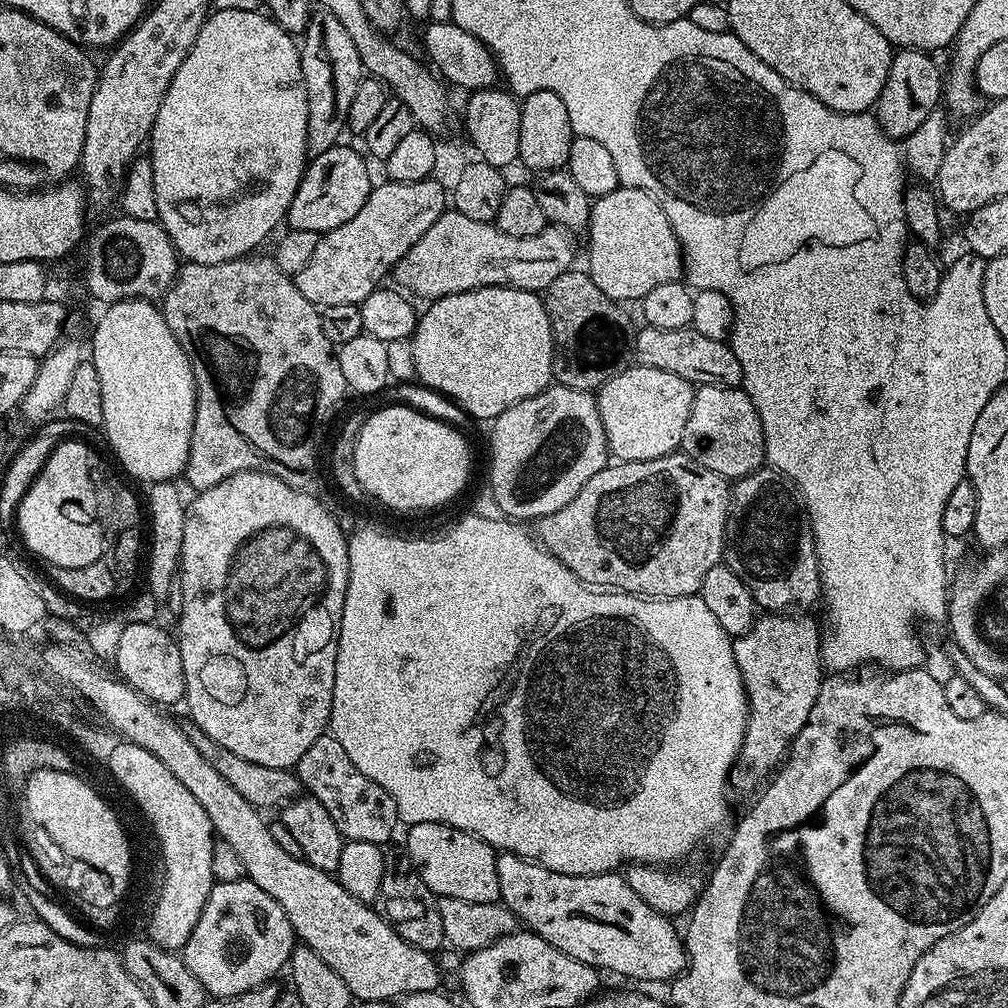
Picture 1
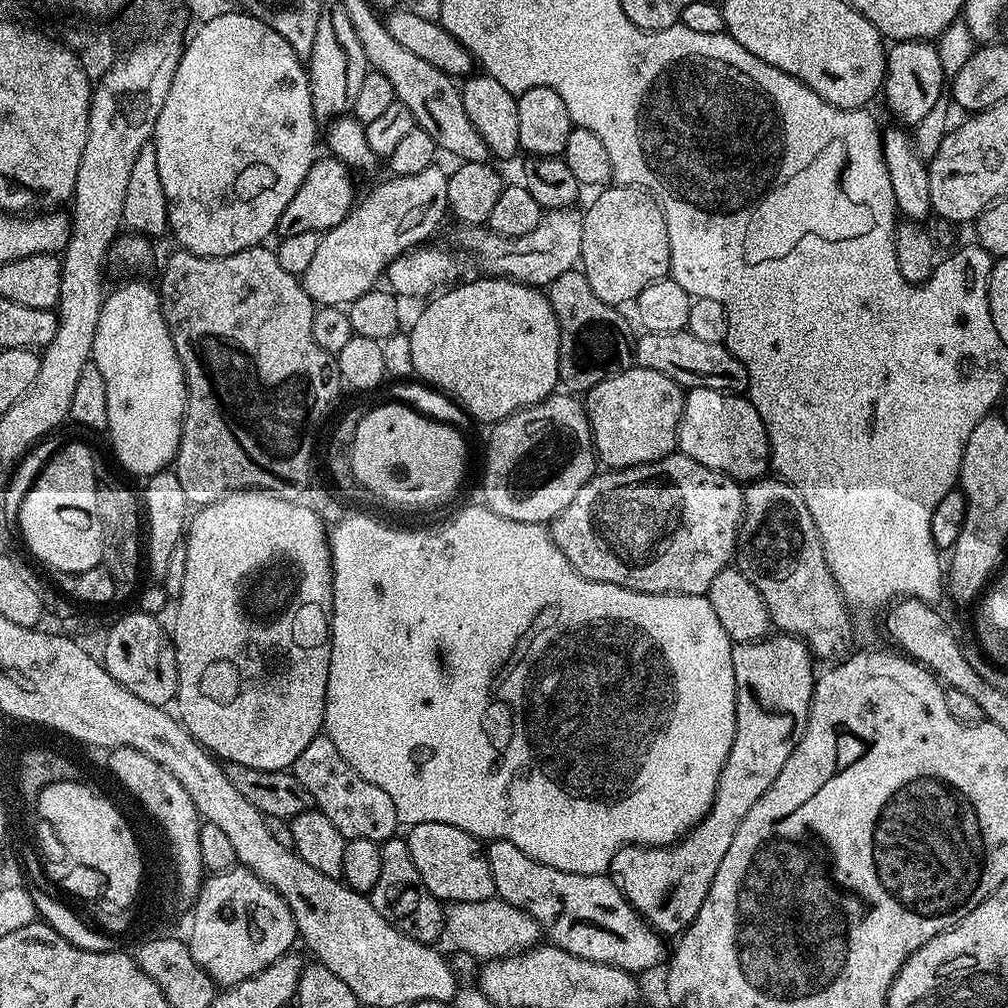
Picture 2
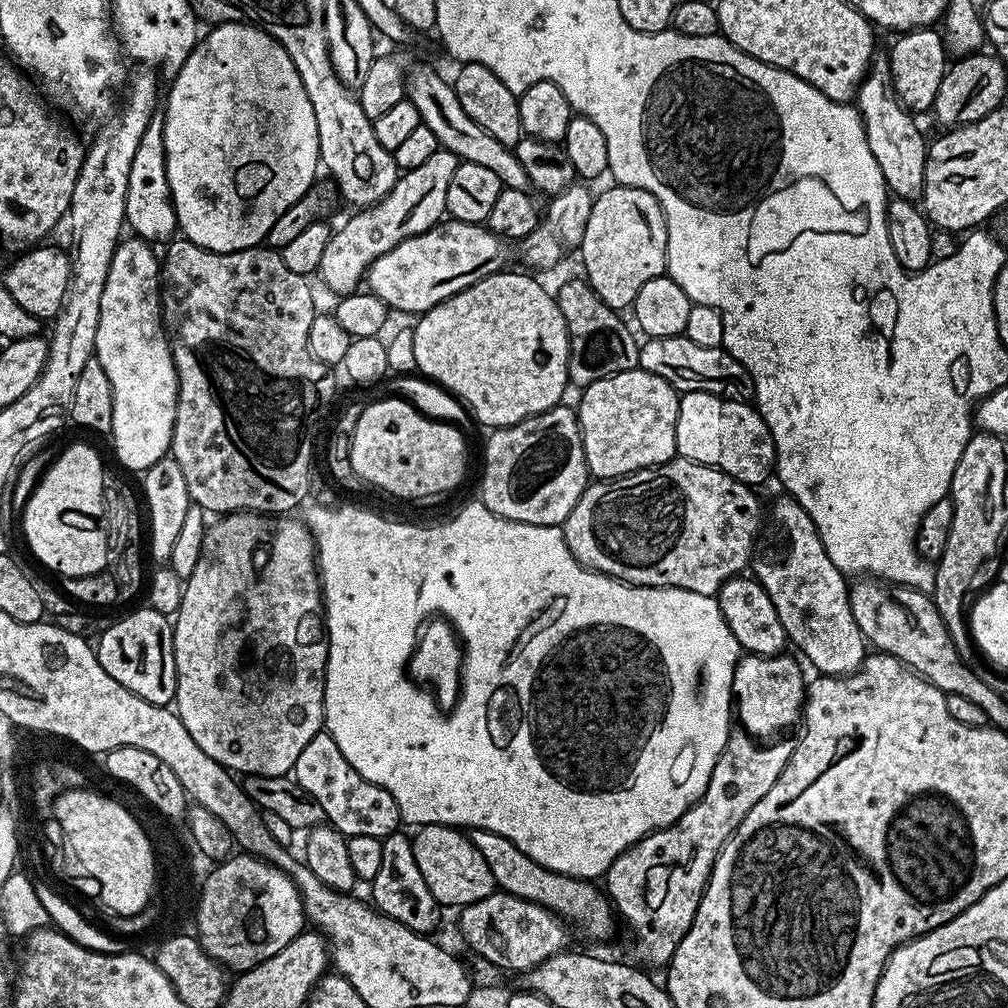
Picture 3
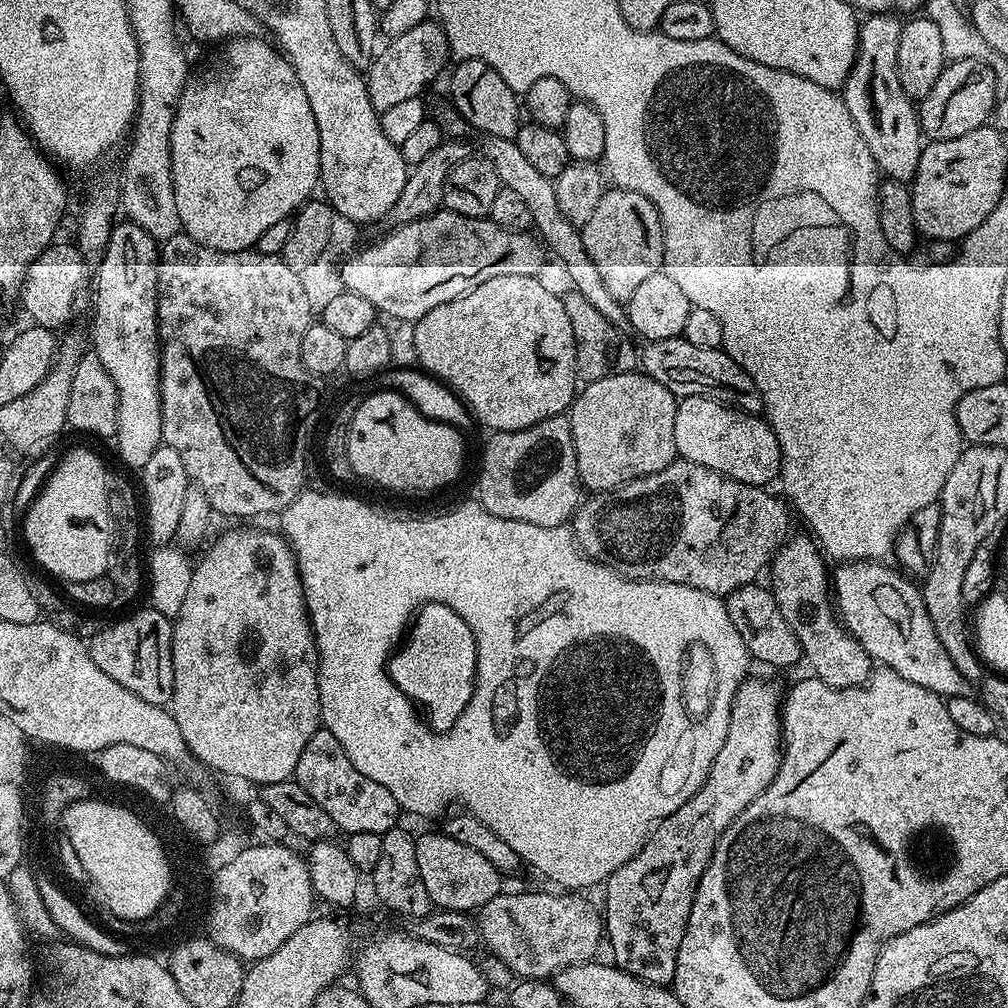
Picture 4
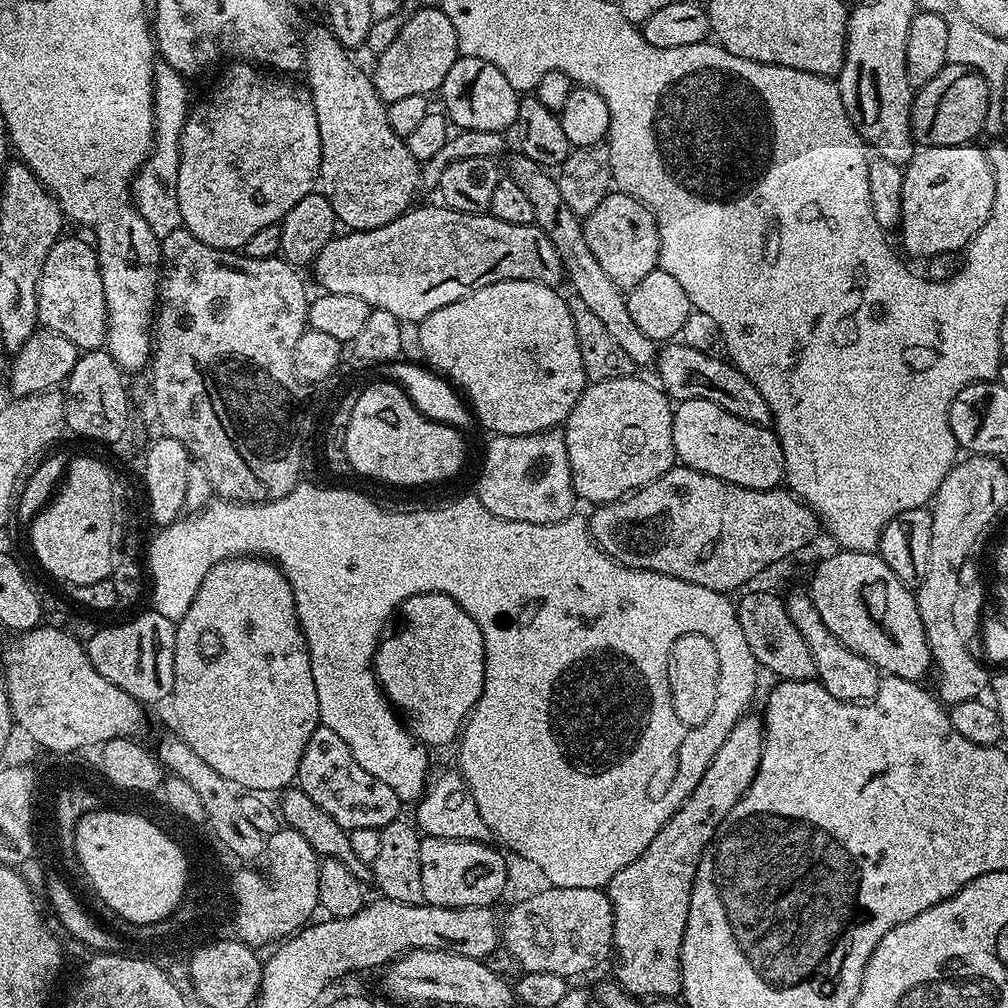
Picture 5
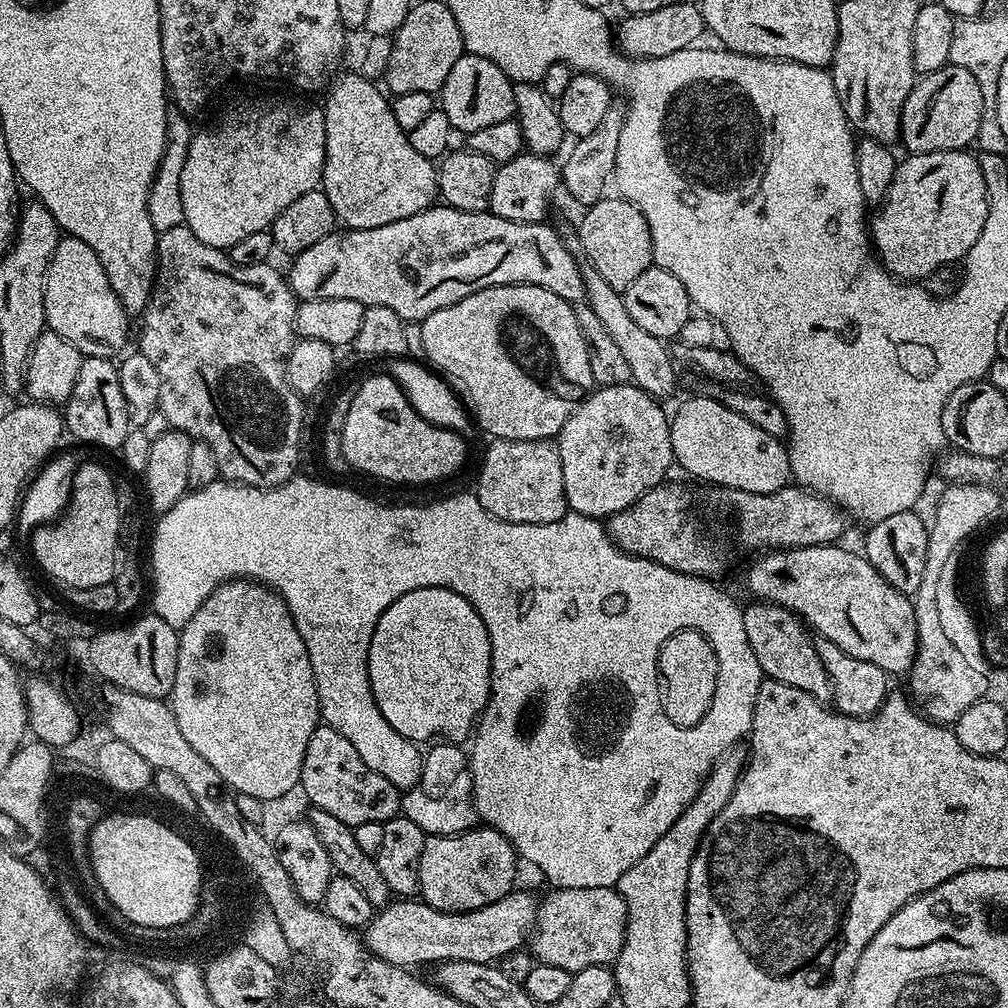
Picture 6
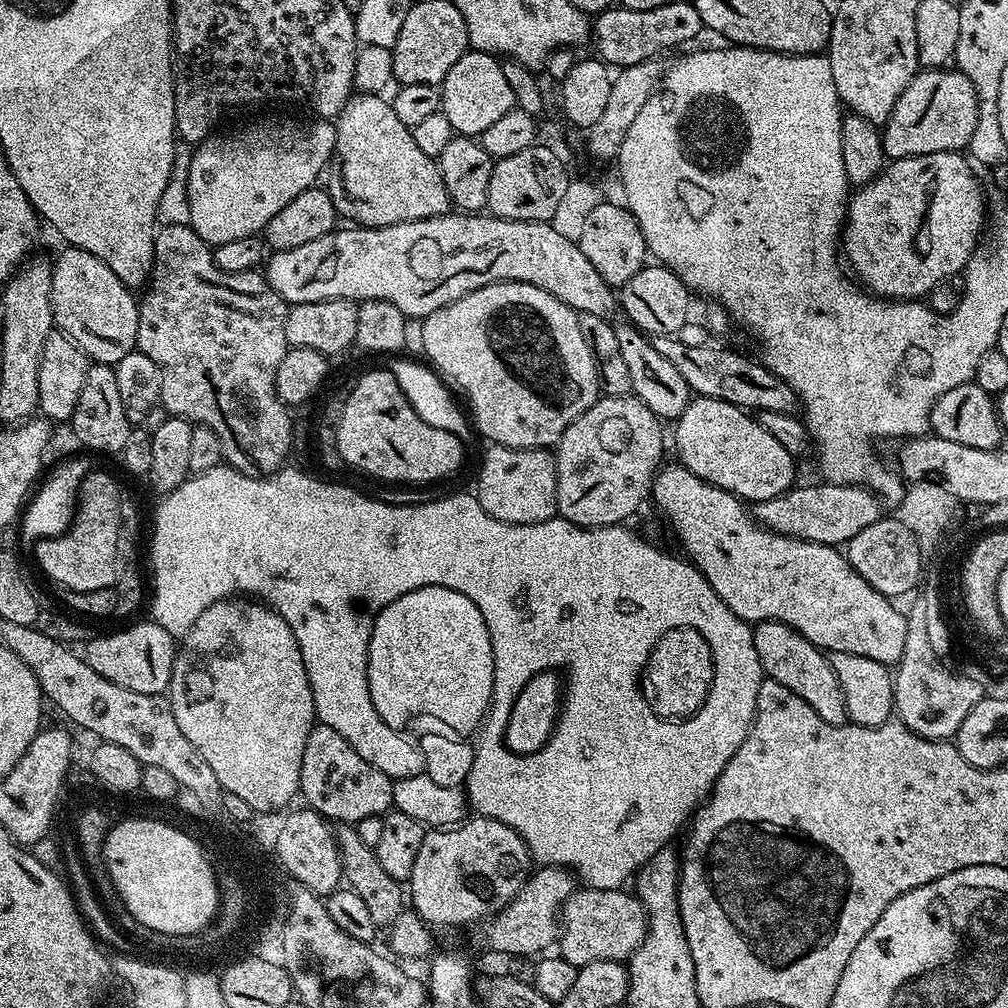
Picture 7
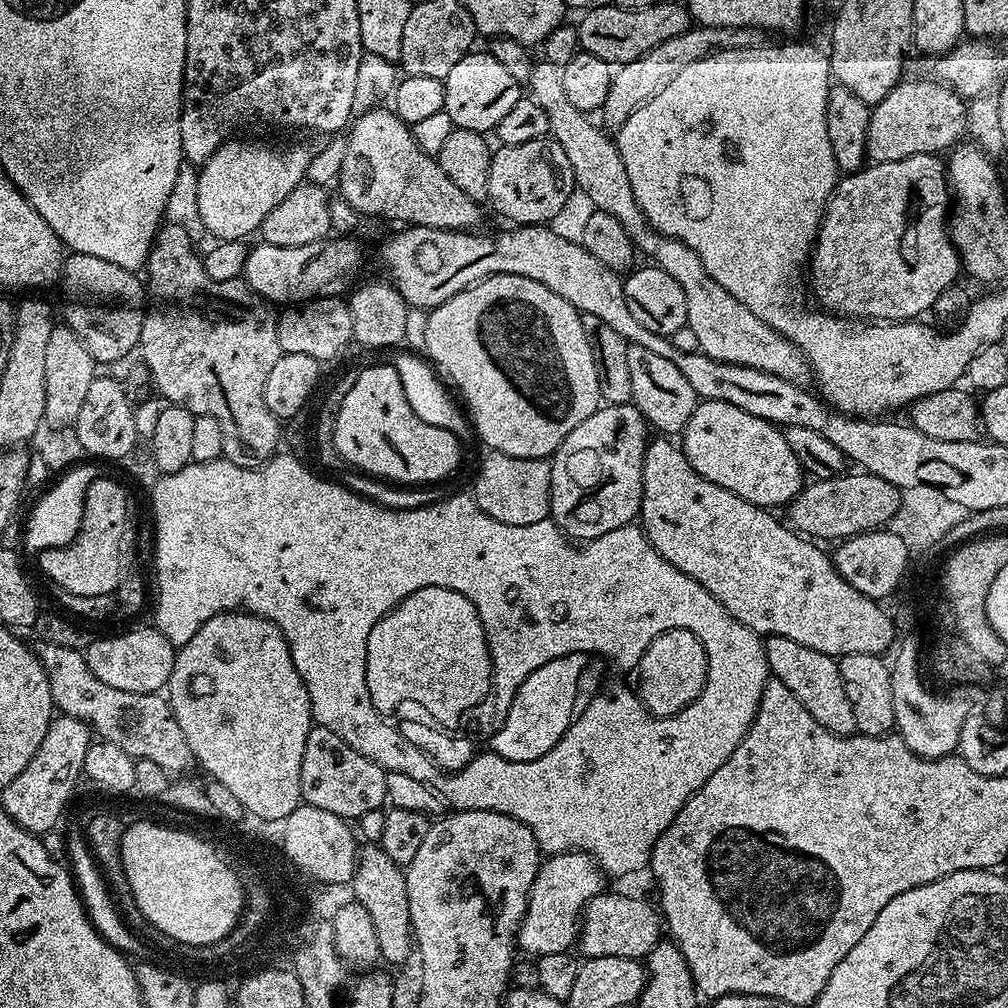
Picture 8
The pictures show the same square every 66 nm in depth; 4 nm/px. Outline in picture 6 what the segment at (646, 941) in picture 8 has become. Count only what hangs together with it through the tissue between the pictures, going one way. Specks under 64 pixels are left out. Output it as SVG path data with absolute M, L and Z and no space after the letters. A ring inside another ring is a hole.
M557 888L539 901L530 937L530 952L541 964L562 966L573 974L587 967L611 965L618 958L626 938L628 911L615 888Z

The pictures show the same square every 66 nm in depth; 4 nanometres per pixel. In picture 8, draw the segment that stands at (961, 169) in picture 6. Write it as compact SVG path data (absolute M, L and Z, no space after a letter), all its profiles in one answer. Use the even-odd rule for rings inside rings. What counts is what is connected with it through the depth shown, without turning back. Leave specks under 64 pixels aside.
M927 152L926 154L914 154L910 158L902 158L898 162L882 162L881 164L872 162L867 166L845 175L837 183L836 189L832 191L832 196L828 199L828 206L824 209L824 223L820 225L820 231L816 234L814 245L814 264L816 260L816 273L812 276L812 288L816 291L816 300L821 309L835 310L840 314L847 314L852 318L859 318L868 322L899 322L901 320L915 320L931 313L934 302L942 290L946 290L952 284L957 283L961 275L962 265L960 263L960 253L957 252L955 244L950 235L950 185L946 164L939 155Z

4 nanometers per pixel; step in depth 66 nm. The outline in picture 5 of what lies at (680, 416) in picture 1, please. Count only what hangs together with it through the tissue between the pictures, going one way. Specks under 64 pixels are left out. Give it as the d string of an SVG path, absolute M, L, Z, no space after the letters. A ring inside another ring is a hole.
M633 374L589 383L578 398L574 410L562 425L566 438L566 454L570 454L572 488L577 497L588 506L599 506L620 500L642 486L662 478L677 463L672 441L673 401L663 388L648 380L639 380Z

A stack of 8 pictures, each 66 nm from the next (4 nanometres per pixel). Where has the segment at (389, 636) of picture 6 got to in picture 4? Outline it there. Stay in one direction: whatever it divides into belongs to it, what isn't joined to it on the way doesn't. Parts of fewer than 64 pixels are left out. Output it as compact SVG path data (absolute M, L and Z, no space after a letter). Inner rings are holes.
M432 601L420 606L411 628L406 644L389 657L389 676L408 699L426 713L427 723L433 731L448 732L476 689L474 634L452 607Z

